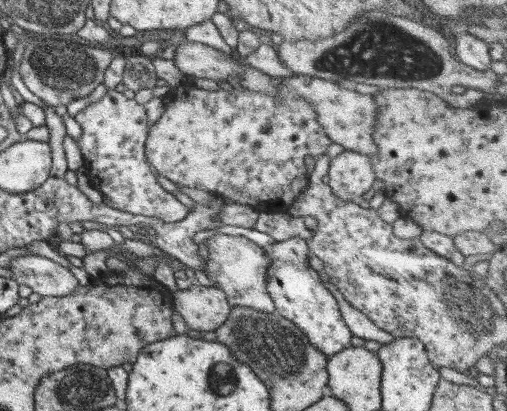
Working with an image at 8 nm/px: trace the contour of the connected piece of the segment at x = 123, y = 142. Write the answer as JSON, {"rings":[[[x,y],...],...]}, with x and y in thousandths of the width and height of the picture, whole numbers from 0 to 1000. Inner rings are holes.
{"rings":[[[209,217],[195,243],[178,248],[144,287],[160,321],[150,355],[164,389],[162,404],[170,411],[176,448],[205,482],[205,499],[256,521],[304,528],[325,543],[351,540],[367,526],[371,509],[339,470],[320,460],[290,399],[284,345],[292,307],[280,253],[225,217]]]}

